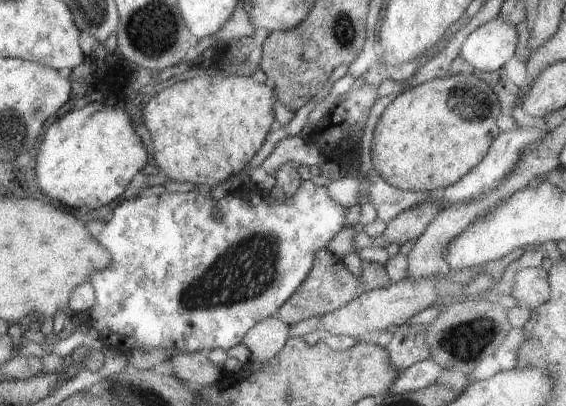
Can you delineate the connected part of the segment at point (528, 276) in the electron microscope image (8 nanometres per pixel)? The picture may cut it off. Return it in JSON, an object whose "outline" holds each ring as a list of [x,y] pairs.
{"outline":[[[538,268],[521,269],[513,277],[510,297],[519,309],[533,310],[542,305],[550,295],[547,273]]]}

